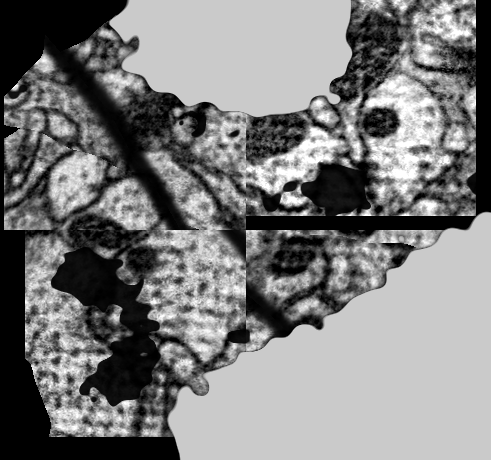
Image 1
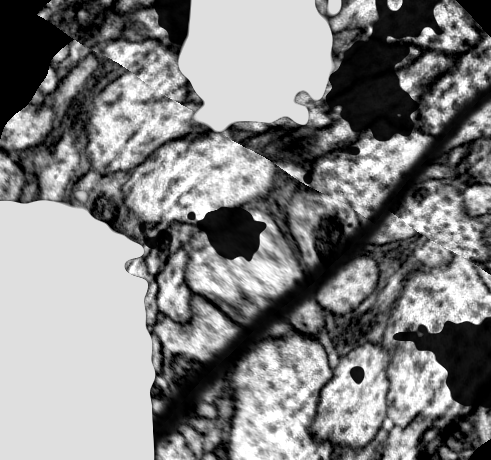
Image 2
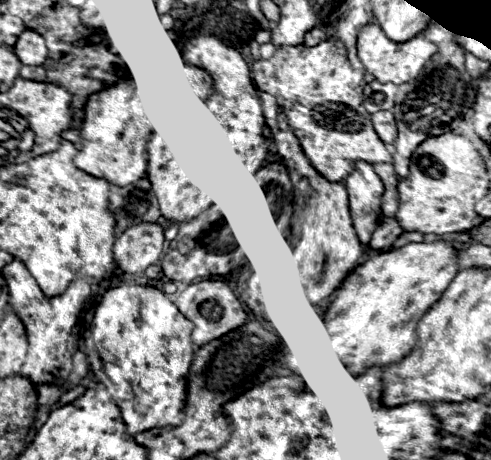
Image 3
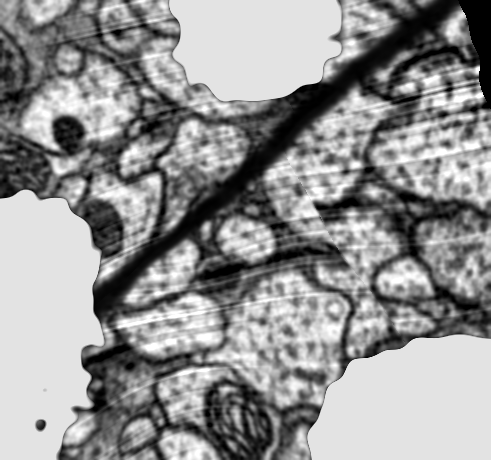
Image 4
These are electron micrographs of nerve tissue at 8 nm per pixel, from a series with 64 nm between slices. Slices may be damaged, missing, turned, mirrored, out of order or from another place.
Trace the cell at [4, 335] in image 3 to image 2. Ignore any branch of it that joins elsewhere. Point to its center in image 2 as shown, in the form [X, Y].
[485, 199]

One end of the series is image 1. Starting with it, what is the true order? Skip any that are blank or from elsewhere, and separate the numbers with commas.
1, 3, 4, 2

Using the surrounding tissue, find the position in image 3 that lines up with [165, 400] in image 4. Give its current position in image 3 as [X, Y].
[40, 87]

